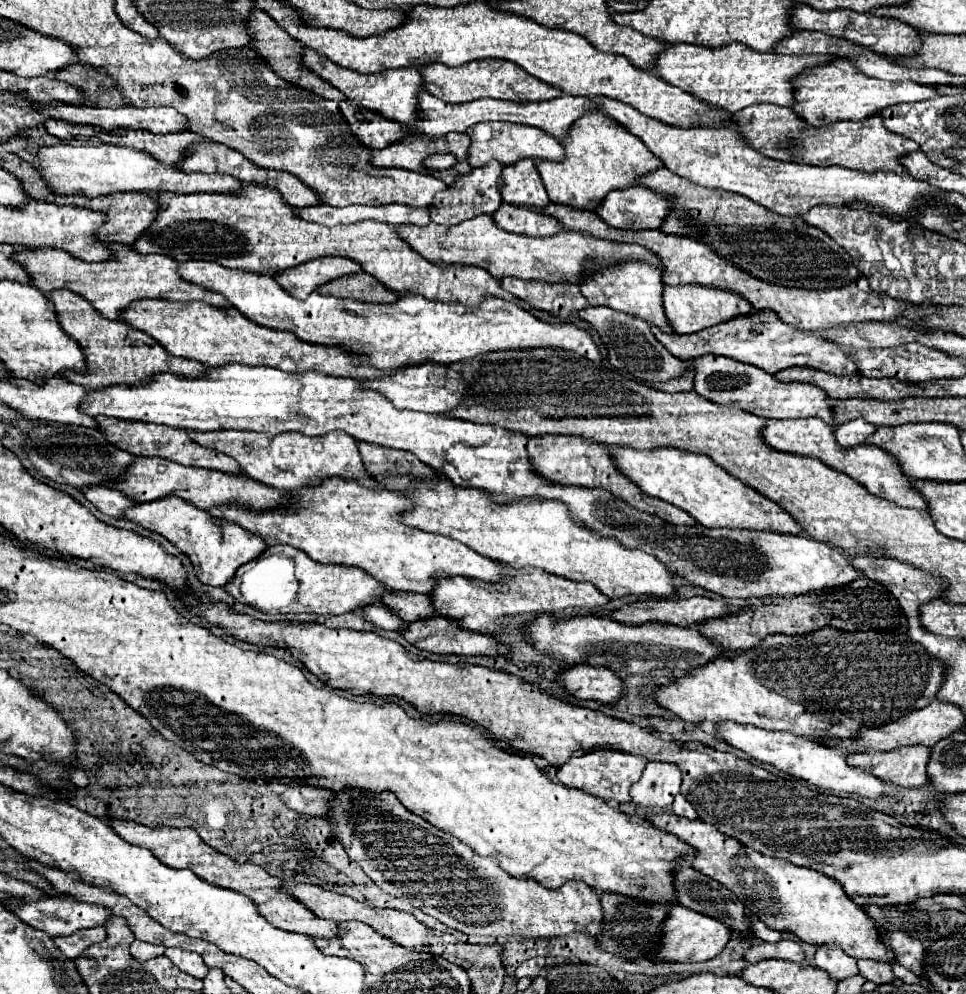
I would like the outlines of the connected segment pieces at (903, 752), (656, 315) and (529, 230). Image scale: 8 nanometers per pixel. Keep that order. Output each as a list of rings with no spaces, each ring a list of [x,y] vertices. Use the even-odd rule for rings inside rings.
[[[907,745],[893,751],[867,751],[849,753],[847,761],[855,767],[863,767],[873,775],[887,779],[901,787],[923,787],[931,779],[927,775],[927,763],[931,749],[925,745]]]
[[[635,261],[635,263],[621,263],[619,267],[607,267],[597,273],[591,271],[579,287],[581,287],[581,293],[587,297],[589,305],[607,305],[615,311],[623,311],[633,317],[645,319],[649,325],[655,325],[665,333],[673,331],[663,311],[663,287],[665,285],[661,279],[661,269],[649,263]]]
[[[501,203],[499,211],[495,211],[493,219],[505,231],[533,235],[533,237],[549,237],[549,235],[561,233],[565,229],[557,219],[551,219],[549,215],[545,215],[541,211],[515,207],[509,203]]]

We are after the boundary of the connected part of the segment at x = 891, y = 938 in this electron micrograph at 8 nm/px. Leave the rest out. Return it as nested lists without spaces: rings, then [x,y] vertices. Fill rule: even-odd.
[[[889,931],[885,935],[885,945],[893,951],[893,957],[899,965],[911,969],[915,975],[923,977],[923,945],[919,939],[913,939],[905,931]]]

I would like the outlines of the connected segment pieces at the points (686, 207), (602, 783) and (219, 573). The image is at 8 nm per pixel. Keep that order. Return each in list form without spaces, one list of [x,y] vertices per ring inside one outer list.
[[[667,167],[645,175],[639,185],[645,185],[657,193],[667,193],[675,201],[675,207],[669,219],[661,225],[661,231],[669,235],[699,237],[715,247],[715,251],[731,259],[737,267],[761,277],[763,281],[785,287],[833,289],[853,283],[861,277],[861,271],[853,265],[843,247],[837,247],[837,243],[825,231],[803,223],[799,217],[779,215],[731,191],[699,187],[691,179],[667,171]]]
[[[597,749],[597,751],[589,751],[585,755],[581,755],[581,757],[571,757],[563,767],[557,769],[557,781],[571,789],[581,789],[581,791],[601,797],[601,799],[609,799],[615,803],[627,803],[627,801],[631,801],[629,787],[631,787],[631,783],[635,783],[639,779],[645,763],[647,763],[647,759],[643,759],[641,755],[623,753],[623,751],[615,751],[615,749]]]
[[[163,497],[157,501],[135,505],[123,517],[135,521],[141,527],[161,533],[171,543],[175,543],[185,555],[189,555],[199,581],[213,587],[227,585],[243,563],[257,559],[267,549],[267,543],[261,535],[243,529],[233,521],[213,517],[209,511],[199,509],[179,497]]]

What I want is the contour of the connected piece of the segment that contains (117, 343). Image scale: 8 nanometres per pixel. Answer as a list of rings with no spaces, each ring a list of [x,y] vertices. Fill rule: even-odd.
[[[57,289],[49,293],[49,299],[55,303],[55,311],[59,311],[59,321],[61,327],[79,341],[79,345],[83,347],[83,353],[87,355],[87,367],[91,367],[91,371],[87,375],[67,375],[67,379],[81,383],[83,387],[87,387],[87,391],[101,391],[113,385],[123,385],[123,387],[131,387],[131,385],[139,385],[147,379],[151,379],[153,375],[159,373],[171,373],[177,377],[205,377],[207,375],[207,367],[199,361],[191,361],[185,357],[173,357],[169,355],[159,343],[145,343],[143,341],[143,331],[131,327],[125,321],[111,321],[105,319],[97,309],[93,309],[93,305],[67,289]]]

